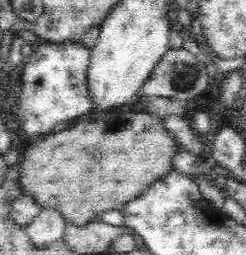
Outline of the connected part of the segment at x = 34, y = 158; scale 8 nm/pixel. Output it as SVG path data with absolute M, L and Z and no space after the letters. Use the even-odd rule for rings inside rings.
M141 112L136 113L134 119L130 119L125 125L116 123L114 127L100 119L91 123L81 122L70 129L47 134L33 143L20 158L17 188L22 196L25 195L36 203L41 212L44 209L53 209L66 223L77 228L86 227L97 221L102 213L113 209L122 210L129 201L136 199L143 189L172 169L170 157L172 153L176 154L174 147L180 146L170 141L175 141L175 138L166 133L167 130L162 124L162 119L157 116Z

